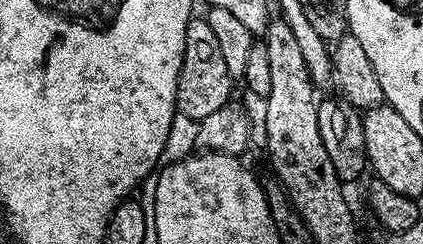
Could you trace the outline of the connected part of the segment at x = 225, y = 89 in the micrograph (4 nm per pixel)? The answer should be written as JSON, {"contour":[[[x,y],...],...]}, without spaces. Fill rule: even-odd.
{"contour":[[[192,17],[185,29],[185,53],[175,94],[176,112],[197,120],[209,117],[209,113],[221,109],[232,98],[231,87],[233,80],[229,77],[229,69],[225,69],[217,36],[213,34],[213,29],[209,29],[206,18]]]}

